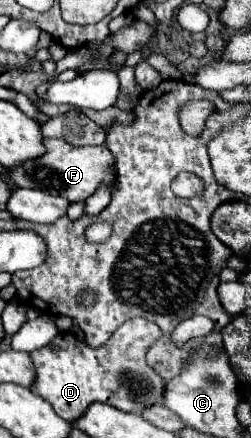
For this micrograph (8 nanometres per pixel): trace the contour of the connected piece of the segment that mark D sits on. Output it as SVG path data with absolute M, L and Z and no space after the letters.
M131 318L121 324L101 348L89 348L85 342L77 340L75 334L59 332L49 346L31 352L35 364L33 392L43 396L67 422L79 418L91 402L105 402L123 412L139 414L159 402L165 390L165 380L157 372L151 372L145 362L147 350L161 336L161 328L145 318Z

